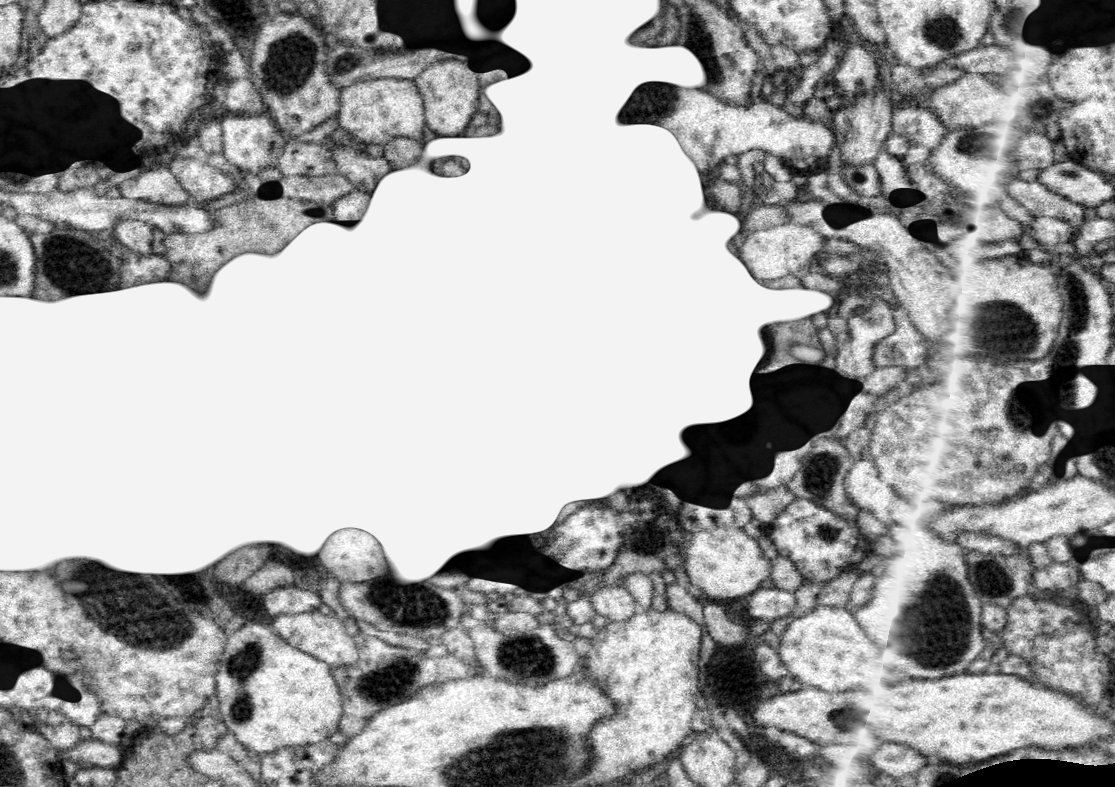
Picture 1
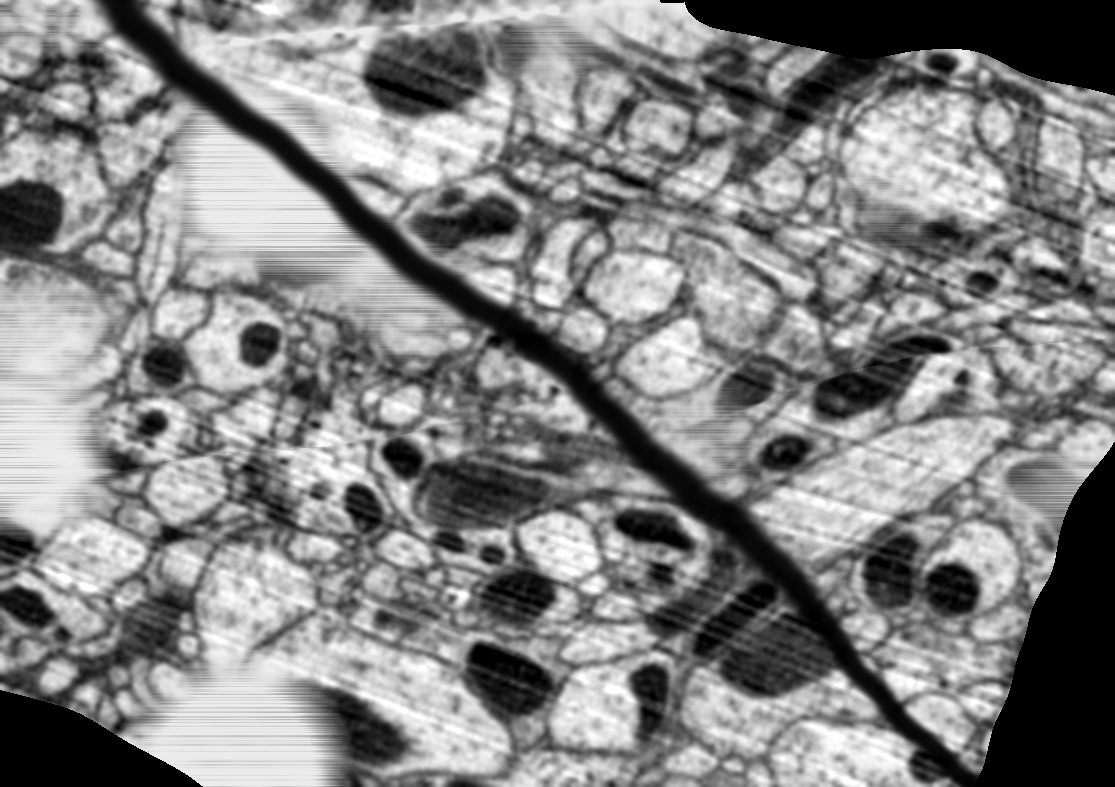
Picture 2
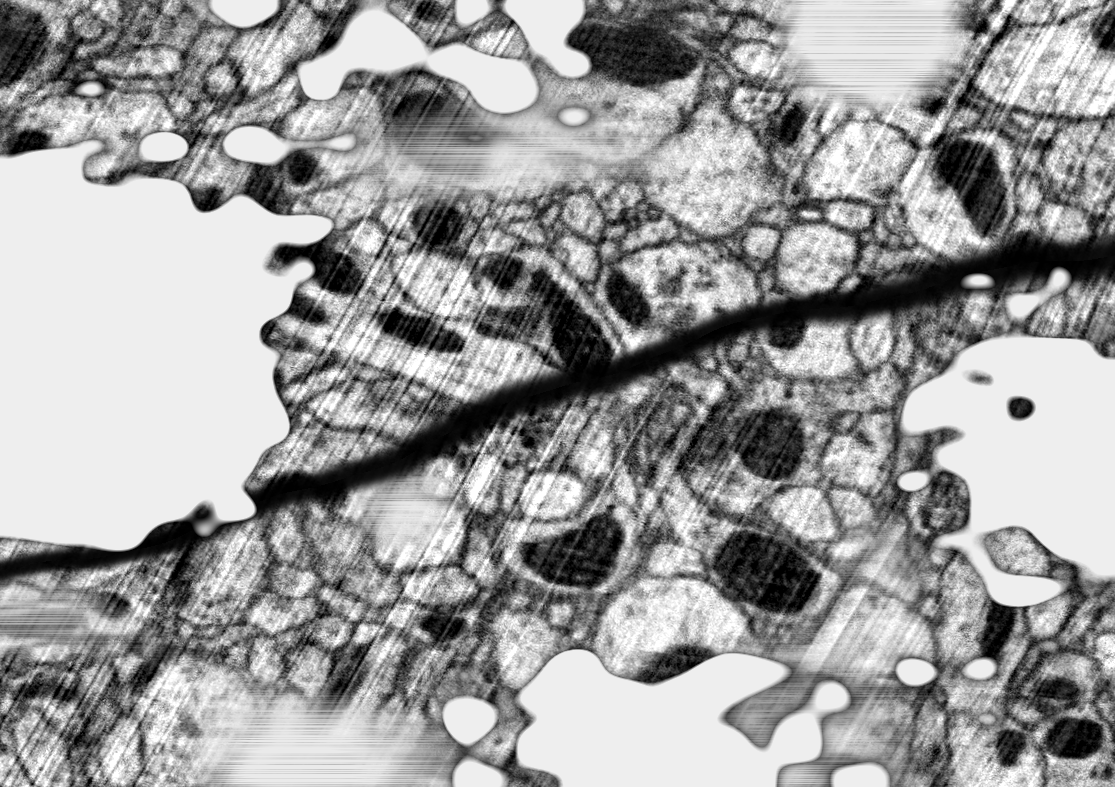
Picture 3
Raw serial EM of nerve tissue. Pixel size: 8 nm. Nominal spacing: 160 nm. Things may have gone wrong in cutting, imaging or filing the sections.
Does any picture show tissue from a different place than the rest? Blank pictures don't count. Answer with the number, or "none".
none

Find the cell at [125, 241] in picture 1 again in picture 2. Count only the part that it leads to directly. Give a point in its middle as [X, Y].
[860, 333]

